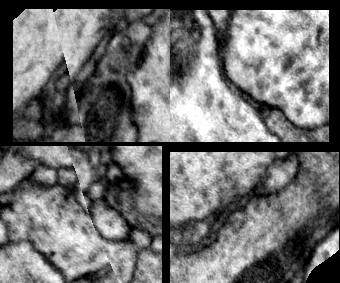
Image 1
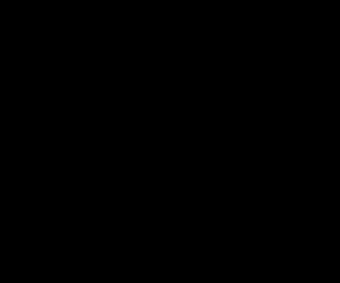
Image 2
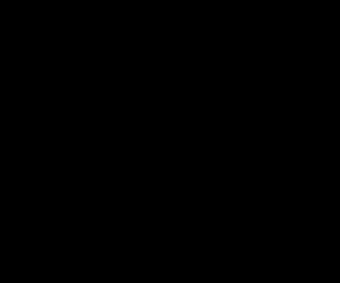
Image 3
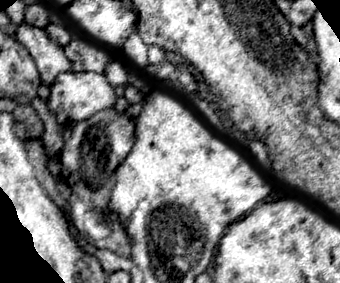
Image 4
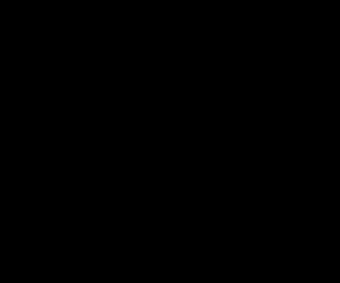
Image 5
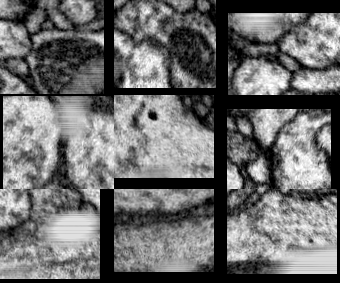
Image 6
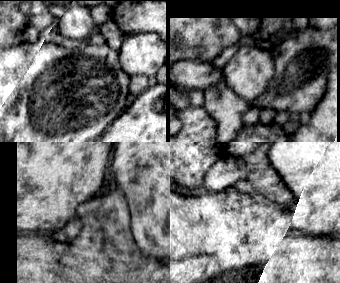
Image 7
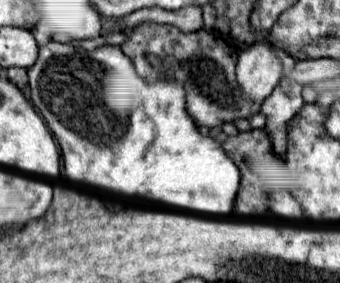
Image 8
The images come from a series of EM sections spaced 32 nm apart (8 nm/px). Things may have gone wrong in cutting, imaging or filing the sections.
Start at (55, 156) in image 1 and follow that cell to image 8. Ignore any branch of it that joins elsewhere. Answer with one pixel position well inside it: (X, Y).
(260, 69)

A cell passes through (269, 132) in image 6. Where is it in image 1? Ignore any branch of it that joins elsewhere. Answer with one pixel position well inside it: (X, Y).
(50, 177)

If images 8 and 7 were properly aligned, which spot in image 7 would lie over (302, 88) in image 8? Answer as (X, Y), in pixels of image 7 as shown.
(204, 91)

